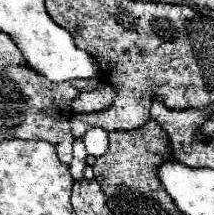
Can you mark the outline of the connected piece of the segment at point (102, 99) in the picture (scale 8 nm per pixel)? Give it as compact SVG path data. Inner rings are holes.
M104 83L96 91L80 91L78 97L70 101L70 107L74 113L92 113L110 107L112 101L114 101L114 89Z

